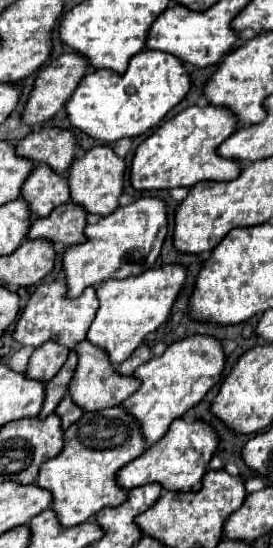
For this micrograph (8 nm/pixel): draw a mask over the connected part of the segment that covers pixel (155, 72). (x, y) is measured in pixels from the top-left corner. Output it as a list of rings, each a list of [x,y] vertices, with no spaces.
[[[144,49],[130,59],[130,65],[122,77],[118,77],[118,73],[110,73],[108,69],[90,71],[80,81],[72,99],[66,103],[66,113],[68,113],[68,119],[74,127],[82,129],[84,133],[88,133],[94,139],[112,143],[112,141],[118,141],[122,137],[142,135],[142,133],[150,131],[152,127],[156,127],[166,117],[166,113],[186,97],[188,91],[190,91],[190,75],[188,75],[184,61],[178,61],[174,55],[168,55],[162,51]]]

